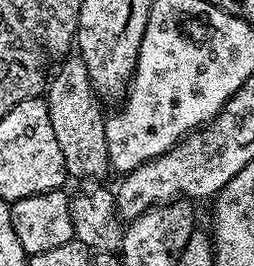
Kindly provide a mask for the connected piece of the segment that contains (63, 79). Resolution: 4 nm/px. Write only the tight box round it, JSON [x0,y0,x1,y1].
[46,54,110,178]

